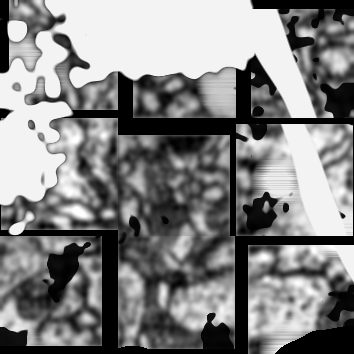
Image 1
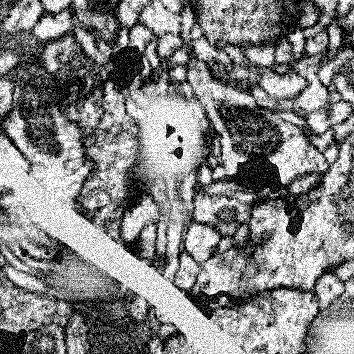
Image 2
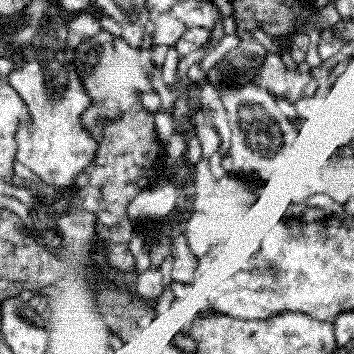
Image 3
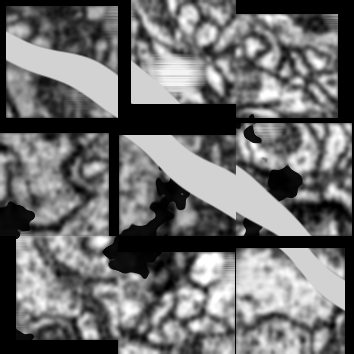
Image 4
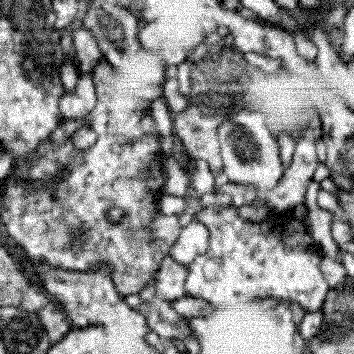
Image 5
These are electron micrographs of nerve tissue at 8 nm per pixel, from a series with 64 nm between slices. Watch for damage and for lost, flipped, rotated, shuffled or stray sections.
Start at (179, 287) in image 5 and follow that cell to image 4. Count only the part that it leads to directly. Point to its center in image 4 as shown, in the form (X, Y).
(190, 298)

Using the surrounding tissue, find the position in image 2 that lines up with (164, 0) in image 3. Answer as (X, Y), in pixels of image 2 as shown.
(140, 8)

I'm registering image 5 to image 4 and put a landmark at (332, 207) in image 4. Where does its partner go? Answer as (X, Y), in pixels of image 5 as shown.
(305, 213)

